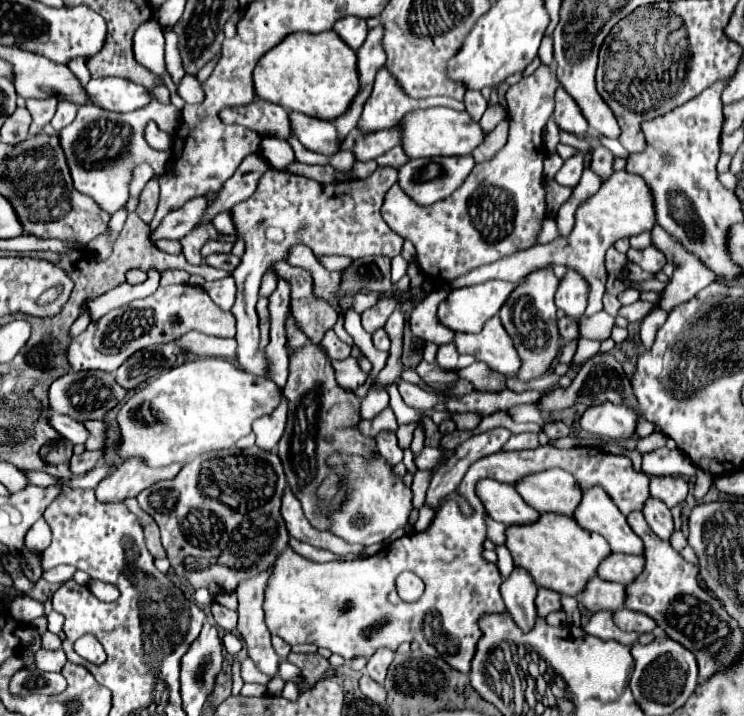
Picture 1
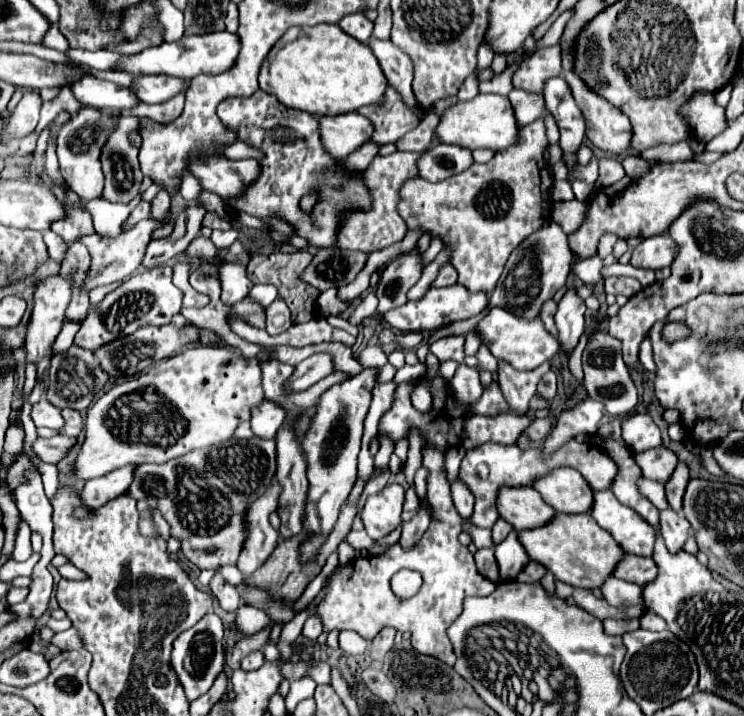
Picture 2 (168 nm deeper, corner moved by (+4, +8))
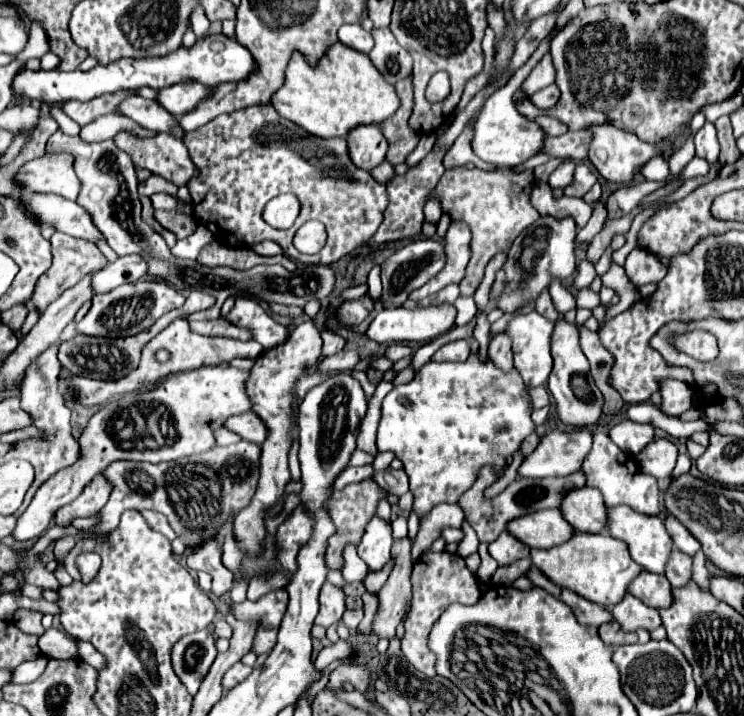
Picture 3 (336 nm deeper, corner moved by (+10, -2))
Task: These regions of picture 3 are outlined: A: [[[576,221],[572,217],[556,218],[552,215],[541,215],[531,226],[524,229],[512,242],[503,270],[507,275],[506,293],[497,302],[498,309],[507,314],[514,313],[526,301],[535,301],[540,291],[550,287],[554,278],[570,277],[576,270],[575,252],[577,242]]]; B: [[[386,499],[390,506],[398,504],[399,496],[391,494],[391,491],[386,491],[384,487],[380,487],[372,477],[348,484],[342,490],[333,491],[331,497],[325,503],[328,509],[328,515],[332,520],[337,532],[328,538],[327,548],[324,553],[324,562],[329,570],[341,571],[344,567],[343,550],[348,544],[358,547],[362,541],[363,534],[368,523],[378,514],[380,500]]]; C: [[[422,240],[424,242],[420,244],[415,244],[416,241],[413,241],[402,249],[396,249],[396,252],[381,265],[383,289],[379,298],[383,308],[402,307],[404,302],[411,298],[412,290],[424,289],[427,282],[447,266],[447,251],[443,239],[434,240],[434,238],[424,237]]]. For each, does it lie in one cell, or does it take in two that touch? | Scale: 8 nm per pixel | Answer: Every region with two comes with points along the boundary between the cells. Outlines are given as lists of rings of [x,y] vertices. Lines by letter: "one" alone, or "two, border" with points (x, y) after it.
A: one
B: one
C: one

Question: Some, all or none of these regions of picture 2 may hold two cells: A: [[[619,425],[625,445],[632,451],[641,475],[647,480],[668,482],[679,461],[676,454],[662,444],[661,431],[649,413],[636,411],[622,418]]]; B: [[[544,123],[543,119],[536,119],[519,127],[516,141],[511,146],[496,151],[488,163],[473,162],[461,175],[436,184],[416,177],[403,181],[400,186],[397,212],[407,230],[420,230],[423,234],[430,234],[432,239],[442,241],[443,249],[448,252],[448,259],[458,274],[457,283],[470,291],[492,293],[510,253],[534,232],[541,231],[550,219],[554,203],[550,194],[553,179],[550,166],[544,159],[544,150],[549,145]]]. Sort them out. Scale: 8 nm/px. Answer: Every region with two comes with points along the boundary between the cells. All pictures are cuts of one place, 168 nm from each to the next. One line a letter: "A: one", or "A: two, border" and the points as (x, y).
A: two, border (662, 445), (647, 449), (633, 453)
B: one

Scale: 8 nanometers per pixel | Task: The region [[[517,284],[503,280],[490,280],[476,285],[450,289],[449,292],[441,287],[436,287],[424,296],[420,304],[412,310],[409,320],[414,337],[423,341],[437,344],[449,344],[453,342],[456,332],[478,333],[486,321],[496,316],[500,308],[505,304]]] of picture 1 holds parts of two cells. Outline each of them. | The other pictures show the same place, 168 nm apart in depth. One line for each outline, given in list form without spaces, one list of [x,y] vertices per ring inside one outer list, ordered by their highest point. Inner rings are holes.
[[[490,280],[476,285],[450,289],[446,300],[442,301],[437,308],[438,320],[443,326],[453,332],[478,333],[486,321],[496,316],[500,308],[505,304],[517,284],[503,280]]]
[[[436,287],[412,310],[409,327],[414,337],[437,344],[438,347],[453,342],[455,332],[443,326],[437,316],[438,305],[446,300],[447,293],[443,288]]]

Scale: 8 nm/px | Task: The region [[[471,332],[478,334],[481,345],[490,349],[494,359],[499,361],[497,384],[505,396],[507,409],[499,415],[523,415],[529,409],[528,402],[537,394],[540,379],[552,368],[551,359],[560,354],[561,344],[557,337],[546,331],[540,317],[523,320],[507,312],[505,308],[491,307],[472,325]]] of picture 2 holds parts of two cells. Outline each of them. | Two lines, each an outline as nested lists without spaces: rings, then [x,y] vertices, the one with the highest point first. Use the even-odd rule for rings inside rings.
[[[491,307],[476,320],[470,330],[480,336],[481,345],[486,345],[490,349],[496,361],[506,362],[515,370],[534,370],[560,354],[561,344],[557,337],[552,337],[546,331],[540,317],[535,320],[523,320],[507,312],[505,308]]]
[[[499,361],[497,384],[505,396],[507,409],[499,415],[523,415],[529,409],[528,402],[537,394],[540,379],[552,368],[551,361],[542,363],[539,368],[530,371],[515,370],[508,363]]]

